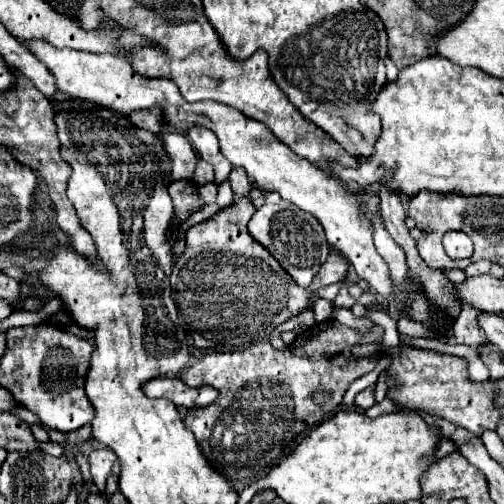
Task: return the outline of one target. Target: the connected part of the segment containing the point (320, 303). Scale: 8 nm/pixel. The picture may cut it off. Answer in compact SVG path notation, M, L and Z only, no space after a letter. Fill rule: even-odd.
M318 298L314 302L312 309L314 311L315 320L317 320L317 322L323 322L331 318L334 311L333 302ZM319 316L321 316L321 318L319 318Z

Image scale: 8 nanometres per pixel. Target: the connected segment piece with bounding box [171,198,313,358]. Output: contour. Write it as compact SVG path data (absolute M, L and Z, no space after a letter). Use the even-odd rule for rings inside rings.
M241 198L241 202L187 230L185 254L173 266L171 288L179 320L195 344L195 358L213 350L267 342L277 326L311 306L313 290L299 286L267 248L251 240L247 222L253 214L255 206Z

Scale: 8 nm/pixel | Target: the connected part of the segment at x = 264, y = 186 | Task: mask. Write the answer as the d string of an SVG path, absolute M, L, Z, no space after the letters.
M27 40L23 46L39 60L43 62L49 72L55 76L57 90L75 96L75 98L87 98L95 104L119 110L123 114L131 114L141 108L151 108L159 104L165 110L165 122L187 130L191 126L205 126L215 132L219 138L221 154L233 164L247 172L249 180L263 190L263 192L279 192L281 198L293 202L297 208L311 212L325 228L327 242L331 248L343 252L343 256L351 262L357 276L369 284L369 288L377 294L381 294L387 300L395 298L395 288L389 278L389 268L385 260L377 254L373 244L373 218L379 214L379 196L361 190L351 188L345 182L341 182L337 176L321 170L319 166L311 164L309 160L297 156L293 150L289 150L283 142L279 142L267 126L259 124L257 120L251 120L243 116L237 108L223 106L219 102L195 102L189 104L179 96L177 84L171 84L171 80L163 78L145 78L133 72L131 64L117 54L93 54L93 52L81 52L81 50L69 50L69 48L55 48L45 40Z

